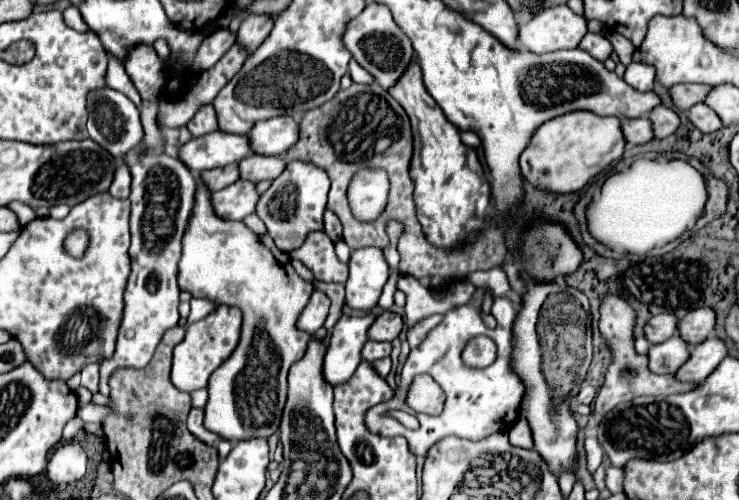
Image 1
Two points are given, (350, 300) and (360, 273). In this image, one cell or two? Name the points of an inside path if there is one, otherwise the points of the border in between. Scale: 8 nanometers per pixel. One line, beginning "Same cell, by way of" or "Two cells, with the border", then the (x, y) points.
Same cell, by way of (348, 295)

